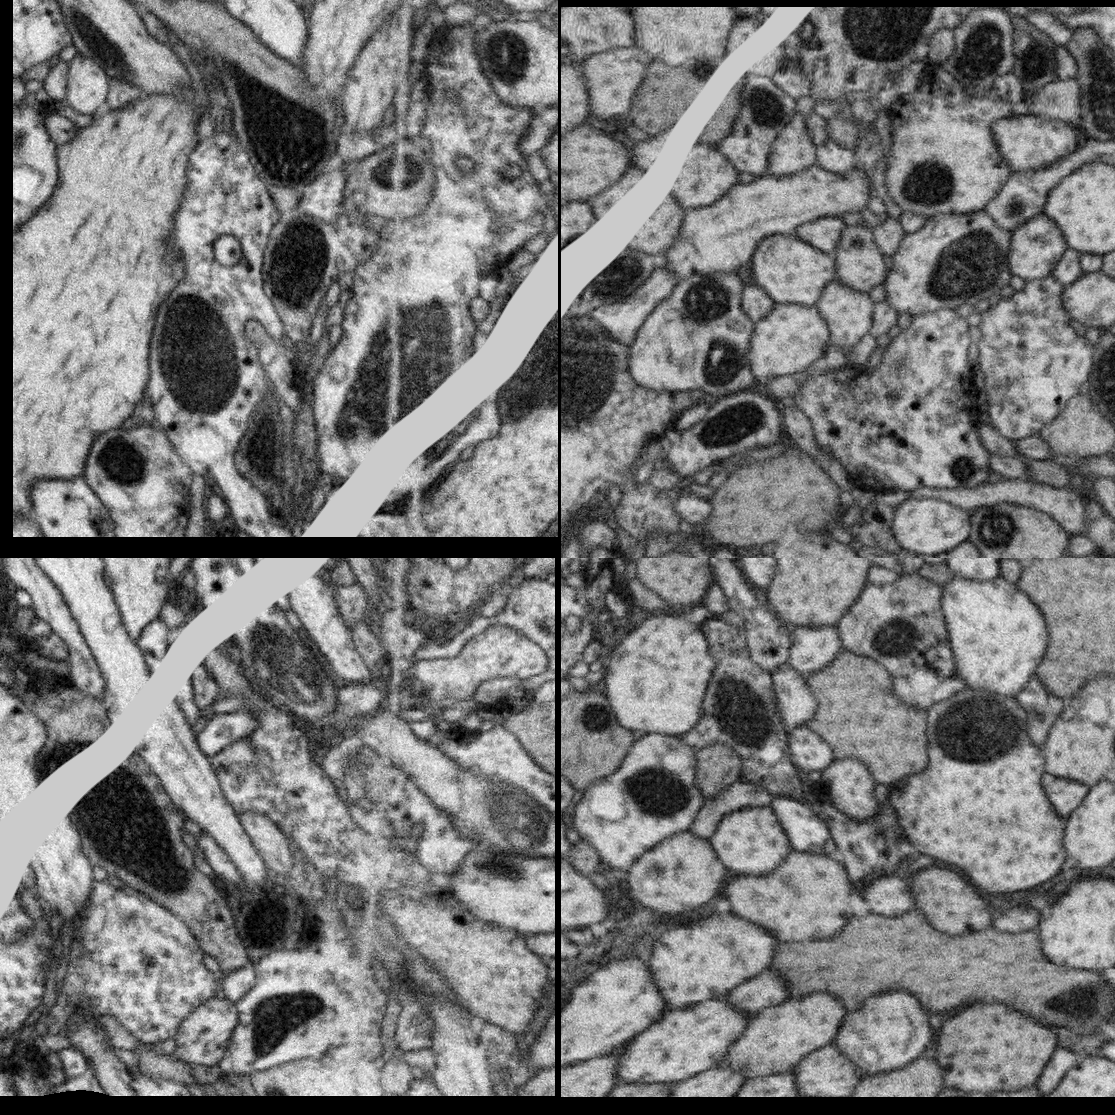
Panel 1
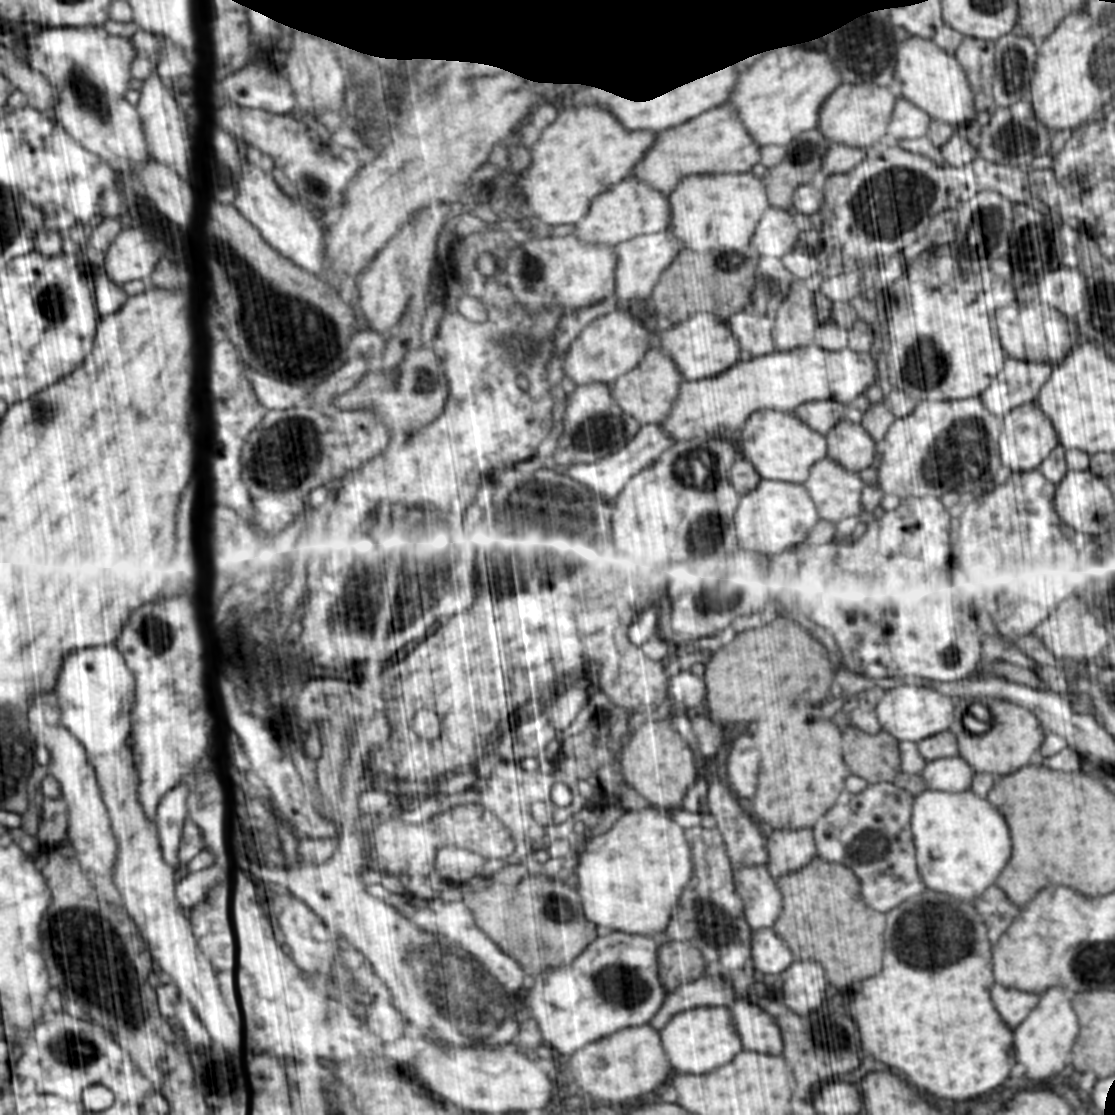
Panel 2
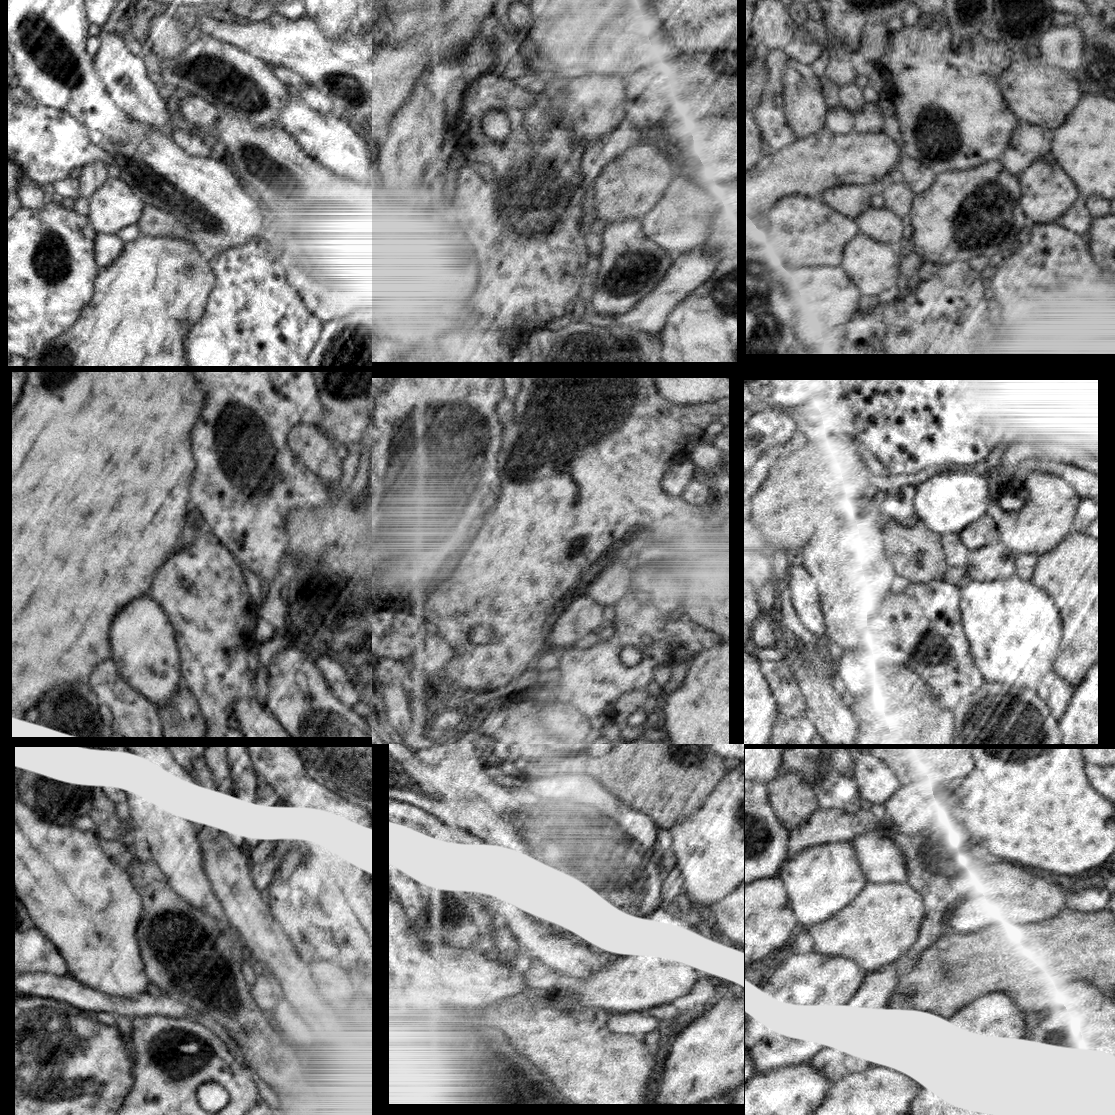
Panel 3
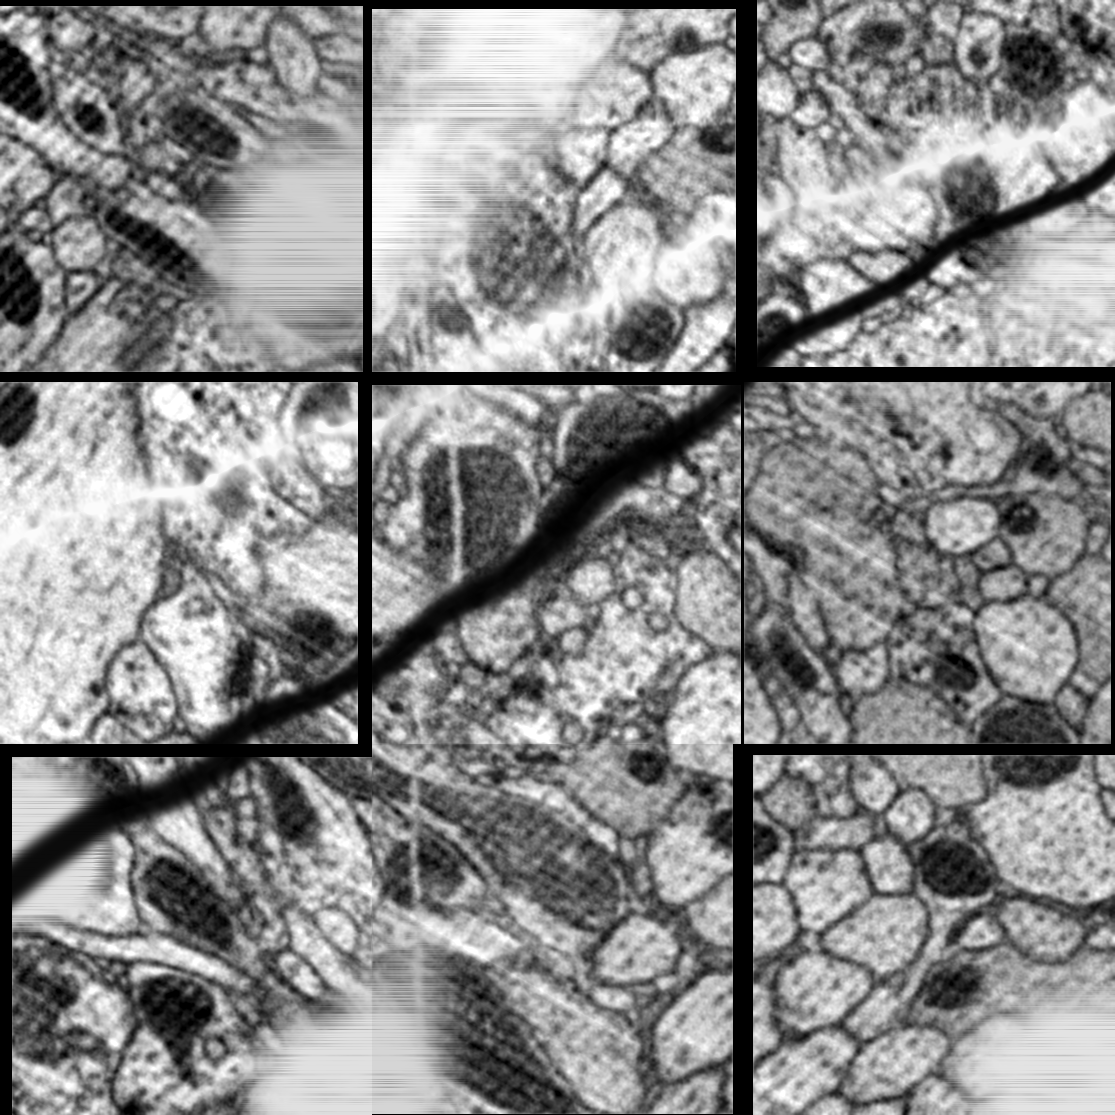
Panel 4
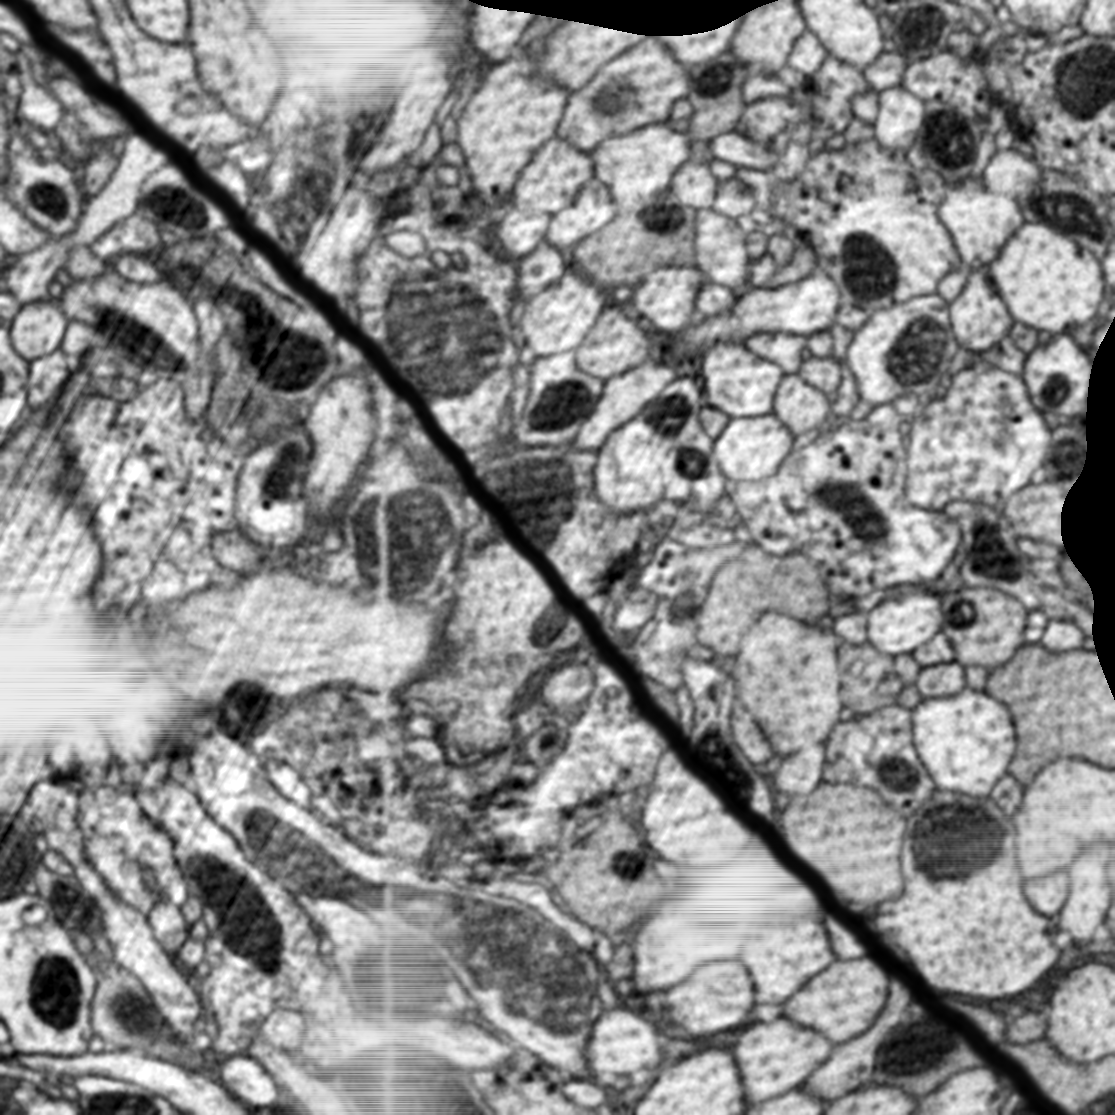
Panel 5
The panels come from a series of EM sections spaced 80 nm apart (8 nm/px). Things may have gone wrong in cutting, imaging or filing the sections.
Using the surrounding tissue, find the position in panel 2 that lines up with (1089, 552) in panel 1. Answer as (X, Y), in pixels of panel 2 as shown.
(1063, 750)

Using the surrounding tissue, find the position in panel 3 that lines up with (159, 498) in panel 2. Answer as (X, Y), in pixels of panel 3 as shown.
(180, 435)

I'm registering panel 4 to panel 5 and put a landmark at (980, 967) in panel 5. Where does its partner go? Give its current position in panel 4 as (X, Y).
(1066, 871)

